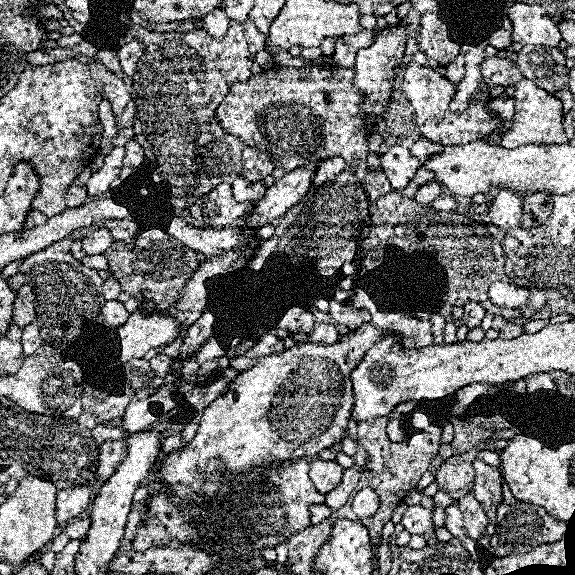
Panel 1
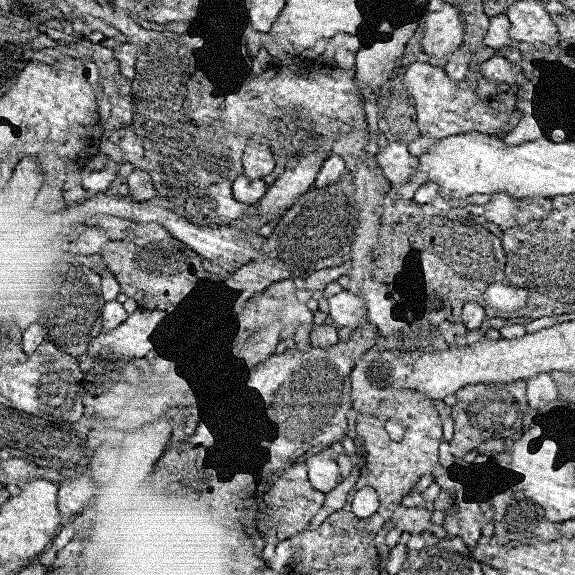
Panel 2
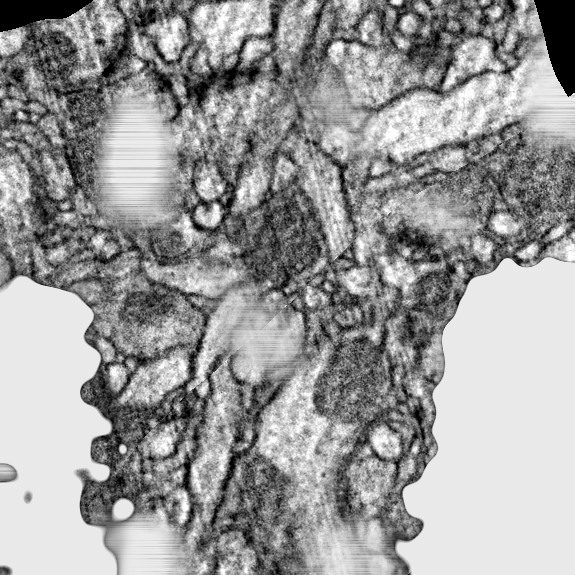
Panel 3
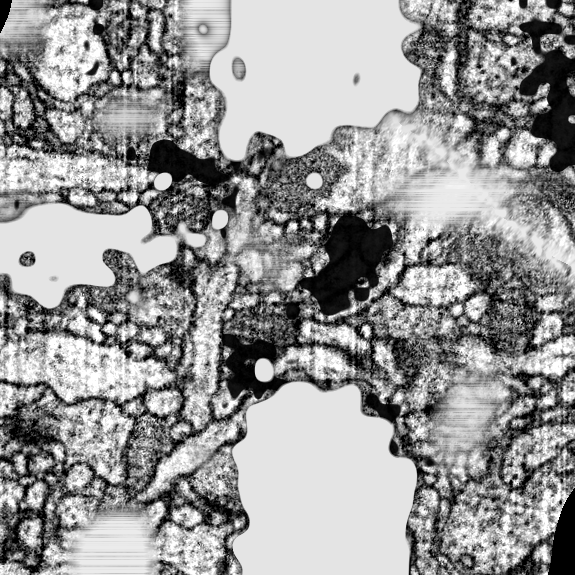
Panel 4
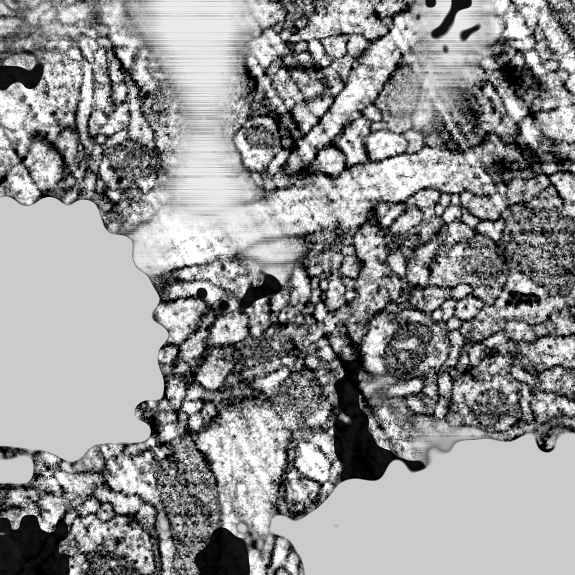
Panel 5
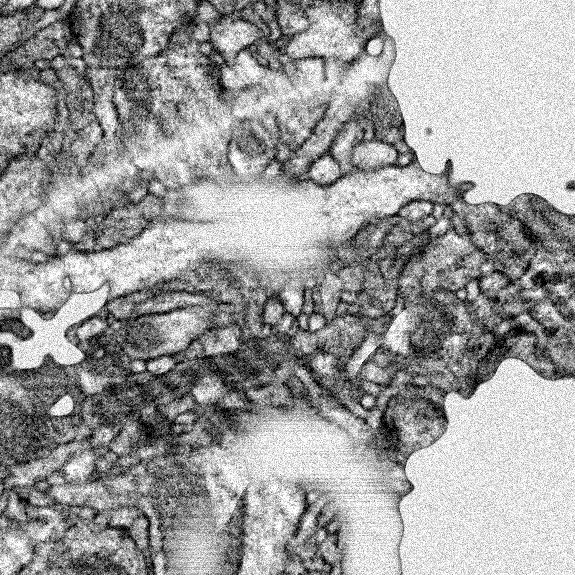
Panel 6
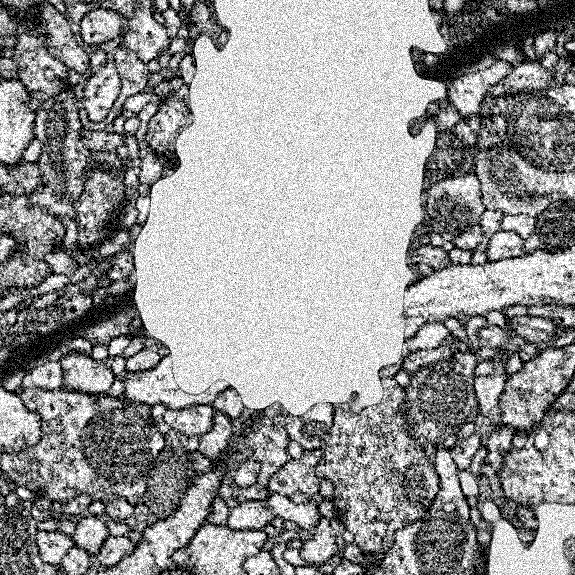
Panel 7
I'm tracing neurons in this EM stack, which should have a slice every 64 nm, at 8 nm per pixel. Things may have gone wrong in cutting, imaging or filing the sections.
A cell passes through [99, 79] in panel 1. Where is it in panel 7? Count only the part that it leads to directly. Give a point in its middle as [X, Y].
[547, 469]

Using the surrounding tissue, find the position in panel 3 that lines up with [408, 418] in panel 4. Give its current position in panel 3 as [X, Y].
[115, 248]

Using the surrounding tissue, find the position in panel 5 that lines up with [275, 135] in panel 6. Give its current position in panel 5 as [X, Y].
[283, 124]

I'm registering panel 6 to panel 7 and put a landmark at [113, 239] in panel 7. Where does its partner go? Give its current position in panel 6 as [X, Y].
[495, 337]

